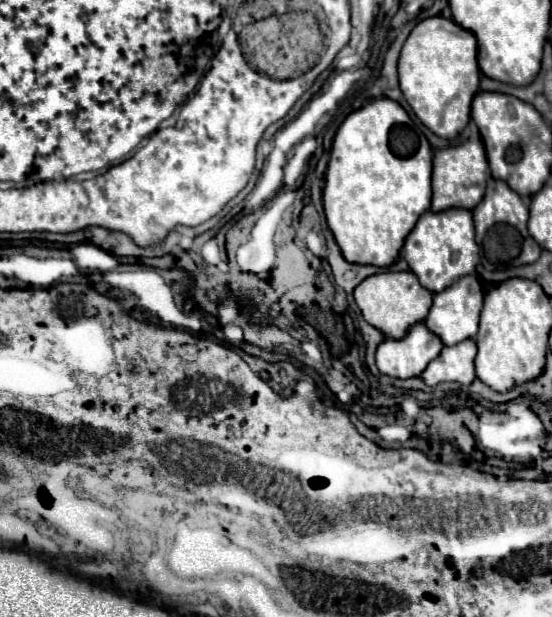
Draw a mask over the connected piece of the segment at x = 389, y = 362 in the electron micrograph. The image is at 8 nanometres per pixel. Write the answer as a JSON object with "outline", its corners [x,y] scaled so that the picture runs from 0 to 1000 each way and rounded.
{"outline":[[[766,524],[748,527],[734,549],[697,549],[683,566],[683,598],[719,614],[759,611],[777,585],[799,572],[803,556]]]}

